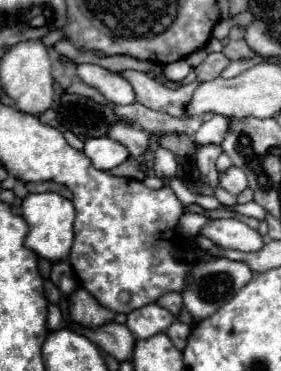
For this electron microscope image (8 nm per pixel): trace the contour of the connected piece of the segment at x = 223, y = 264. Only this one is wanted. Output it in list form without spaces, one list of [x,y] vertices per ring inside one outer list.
[[[215,258],[203,264],[197,264],[191,274],[187,276],[187,286],[183,290],[183,302],[185,308],[191,312],[191,316],[199,322],[205,320],[209,316],[213,316],[221,304],[229,302],[245,284],[249,284],[249,280],[253,278],[253,272],[249,270],[247,264],[243,262],[235,262],[229,258]]]

